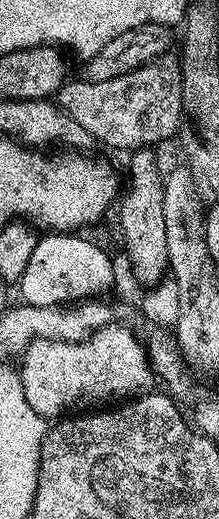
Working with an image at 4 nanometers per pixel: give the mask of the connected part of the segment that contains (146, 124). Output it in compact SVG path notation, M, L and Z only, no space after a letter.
M166 62L145 63L132 73L112 77L112 81L87 82L86 87L66 81L56 94L57 106L62 114L106 147L130 153L154 145L150 143L162 143L172 138L184 123L180 71L175 64L173 67Z

